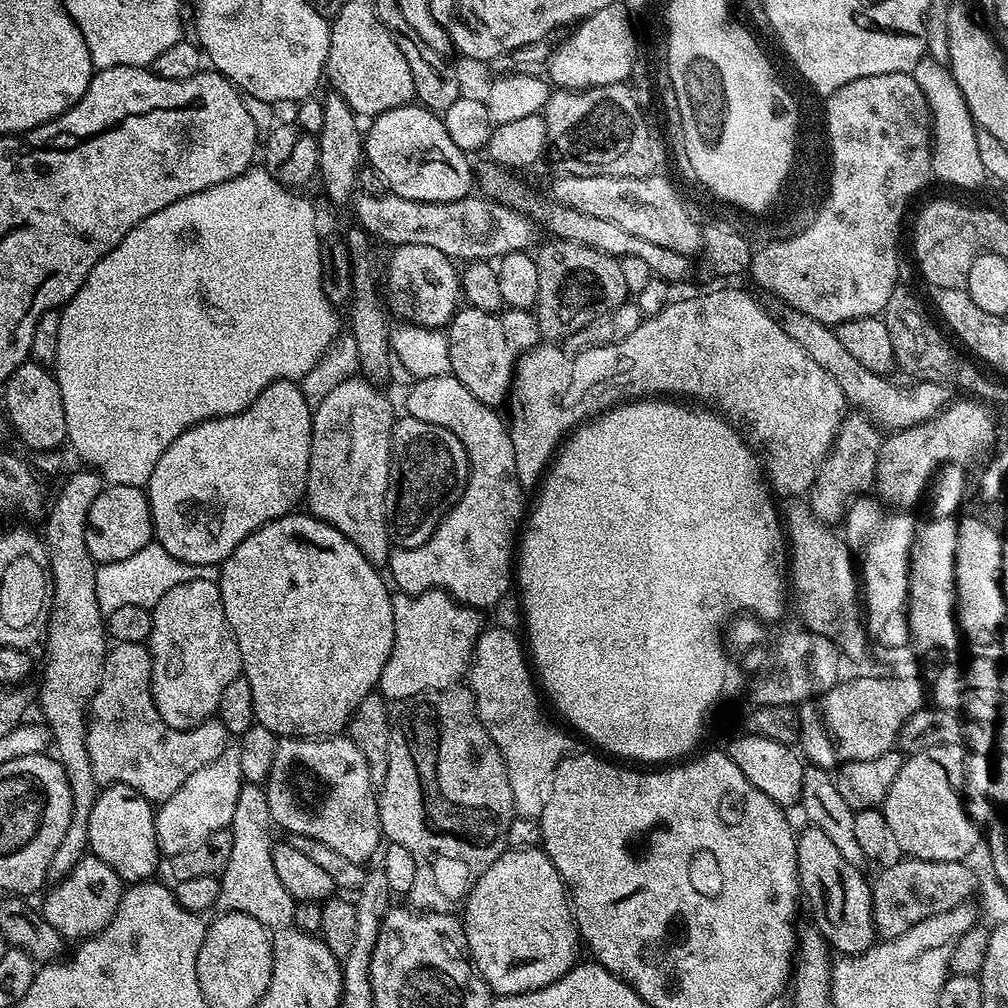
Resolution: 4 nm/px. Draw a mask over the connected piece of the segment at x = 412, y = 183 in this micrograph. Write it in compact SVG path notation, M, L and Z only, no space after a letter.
M413 102L386 110L369 124L372 125L366 128L364 156L370 167L382 174L389 193L418 202L448 203L473 191L474 168L468 165L469 153L454 146L437 113Z

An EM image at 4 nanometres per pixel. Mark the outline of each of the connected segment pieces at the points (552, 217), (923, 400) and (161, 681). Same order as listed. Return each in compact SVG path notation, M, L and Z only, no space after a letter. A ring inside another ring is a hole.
M487 161L485 167L476 174L476 184L479 191L493 202L506 205L515 210L521 211L529 215L529 217L537 223L544 222L553 237L562 240L576 241L582 245L588 245L591 248L598 248L604 253L610 253L612 256L621 258L623 256L637 256L646 260L648 268L653 275L660 276L668 283L679 286L684 279L692 272L692 256L687 256L676 250L669 250L662 246L657 246L654 242L647 242L644 238L638 238L637 235L630 234L629 231L623 230L614 222L607 222L602 218L595 218L594 215L582 214L581 211L573 208L557 204L555 201L538 200L531 188L522 182L515 173L509 169L505 169L492 161Z
M781 307L779 311L778 319L782 330L786 330L786 334L790 334L790 338L794 338L794 342L798 342L798 346L802 346L802 350L806 350L806 354L810 354L810 358L814 358L814 362L818 362L818 366L822 366L822 370L826 370L830 378L834 378L834 382L838 382L838 390L842 390L845 401L853 409L870 417L881 429L895 430L920 424L923 420L938 415L950 403L949 385L935 384L933 380L913 383L913 388L899 388L896 384L888 384L888 376L879 376L866 370L862 362L856 361L846 351L846 346L838 342L835 327L818 322L818 318L810 318L793 308Z
M194 580L167 590L151 609L152 629L146 647L152 655L152 701L166 726L187 730L209 719L222 698L222 690L242 675L238 642L232 636L222 606L220 585L214 581Z

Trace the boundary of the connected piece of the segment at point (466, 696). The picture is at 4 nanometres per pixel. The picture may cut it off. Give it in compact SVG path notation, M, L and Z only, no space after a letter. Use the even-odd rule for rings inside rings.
M453 686L443 688L437 692L423 692L417 696L411 696L399 701L395 705L394 711L390 716L392 729L390 730L390 750L388 751L388 765L386 766L386 778L384 783L379 785L378 799L378 818L380 819L380 831L383 839L388 844L406 846L414 858L414 886L406 894L406 900L413 909L422 912L450 912L455 913L457 909L467 900L472 893L472 888L490 870L492 863L505 852L508 848L508 835L510 834L510 822L516 816L514 810L514 794L510 790L510 782L506 774L506 766L498 746L490 738L490 734L482 726L482 722L476 713L476 699L471 688L467 686Z

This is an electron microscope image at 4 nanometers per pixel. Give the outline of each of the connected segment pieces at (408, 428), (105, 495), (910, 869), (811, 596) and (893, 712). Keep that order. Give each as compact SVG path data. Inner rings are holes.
M404 416L392 426L392 479L388 485L390 531L392 543L397 549L407 550L422 546L434 534L434 530L452 507L462 498L468 487L468 455L450 430L431 424L426 418Z
M108 484L94 506L86 522L86 550L90 550L97 565L116 563L126 559L148 544L153 543L152 515L148 505L148 494L143 487L134 484Z
M900 858L897 864L884 868L872 885L872 917L880 940L893 940L898 934L906 934L910 926L939 912L971 901L977 895L977 880L958 860L913 860Z
M802 498L787 499L783 506L788 511L788 526L792 536L792 564L794 576L789 579L789 597L792 610L795 610L801 624L807 631L826 637L836 644L841 657L844 659L843 668L855 666L856 672L866 672L868 663L873 660L872 648L868 638L867 627L864 623L860 607L860 584L858 574L854 572L852 550L841 535L836 535L829 525L821 523L810 510L808 503Z
M875 674L853 680L841 679L824 695L799 705L799 751L809 765L829 770L846 762L882 758L882 754L896 748L896 739L906 718L925 704L926 684L916 676L895 680L892 676Z

